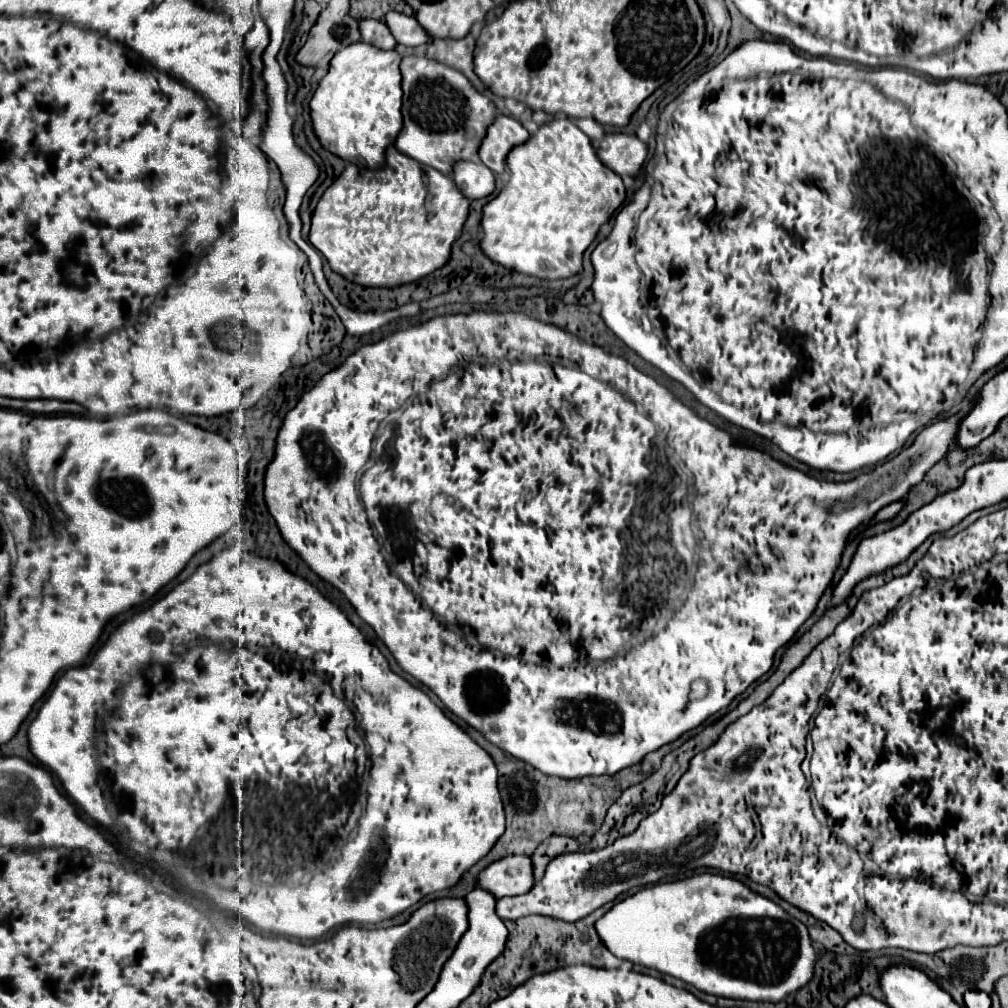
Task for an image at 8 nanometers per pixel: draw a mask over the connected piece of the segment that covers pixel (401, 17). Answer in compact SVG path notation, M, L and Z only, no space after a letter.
M389 12L387 26L391 28L391 32L399 40L399 44L405 44L405 46L421 46L421 44L427 44L433 40L413 16Z

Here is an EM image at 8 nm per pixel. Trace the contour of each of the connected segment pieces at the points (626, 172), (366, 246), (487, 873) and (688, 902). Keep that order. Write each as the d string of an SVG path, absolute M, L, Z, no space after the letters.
M607 134L595 144L597 154L605 166L619 176L637 176L647 160L647 144L635 134Z
M389 146L387 162L381 170L347 164L343 174L321 196L313 212L309 240L327 258L331 270L343 278L361 286L399 286L441 268L449 260L451 246L469 216L469 204L451 176L421 166L395 146Z
M507 856L477 874L477 888L491 892L497 900L503 896L519 896L533 886L531 870L529 856Z
M695 874L691 878L685 880L677 880L677 882L665 882L665 884L655 884L649 888L641 888L639 892L627 896L625 900L617 902L607 914L603 914L597 922L595 922L595 930L601 938L601 942L605 944L605 948L621 958L621 960L629 960L629 962L637 962L643 964L647 968L655 968L663 974L675 976L707 994L715 994L715 996L723 996L723 998L737 998L737 1000L761 1000L761 1002L781 1002L785 1000L789 994L795 994L801 986L805 986L811 978L813 978L813 966L817 960L817 952L813 948L813 942L807 934L807 928L791 918L781 906L777 906L775 902L751 892L745 884L741 884L735 878L727 878L727 876L719 876L719 874Z

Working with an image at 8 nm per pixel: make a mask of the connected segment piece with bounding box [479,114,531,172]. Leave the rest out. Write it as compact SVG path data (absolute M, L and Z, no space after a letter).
M497 116L497 120L489 126L489 136L485 136L485 144L481 144L481 160L485 166L489 166L493 172L503 172L507 168L505 160L507 154L529 140L529 132L525 126L511 118L511 116Z

